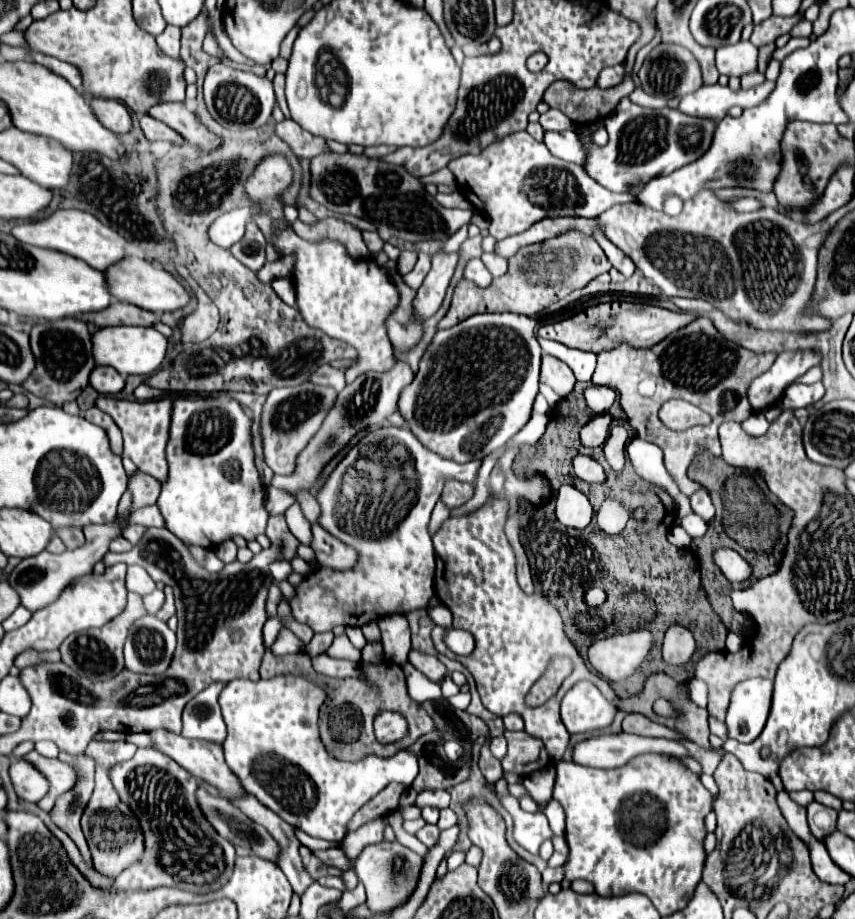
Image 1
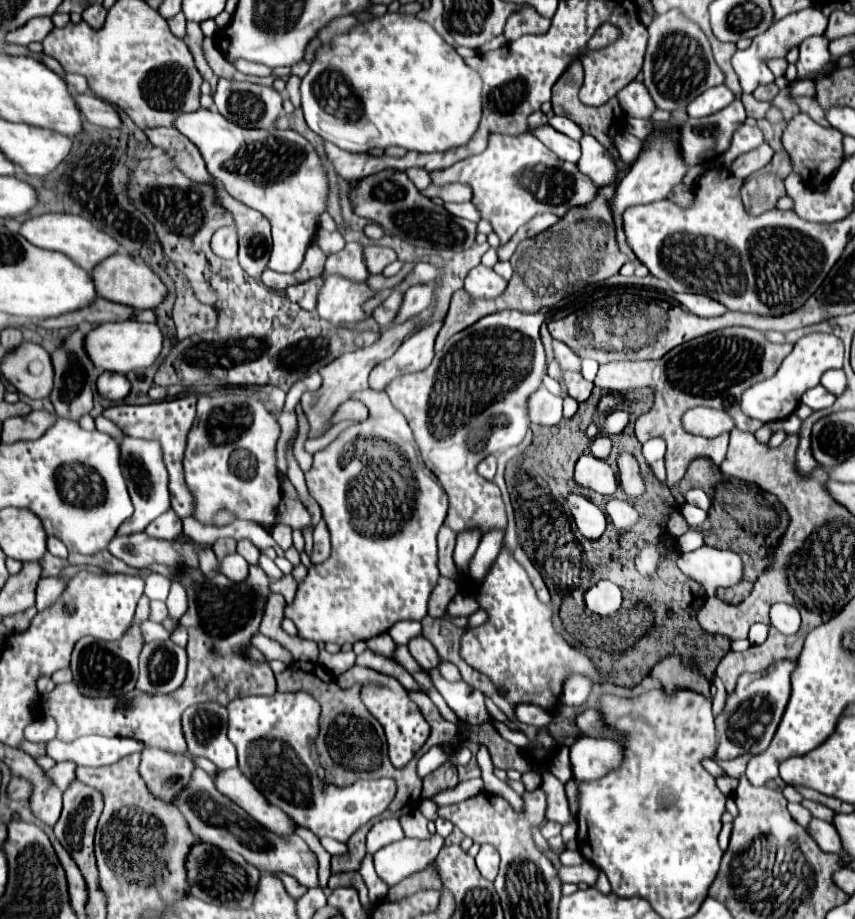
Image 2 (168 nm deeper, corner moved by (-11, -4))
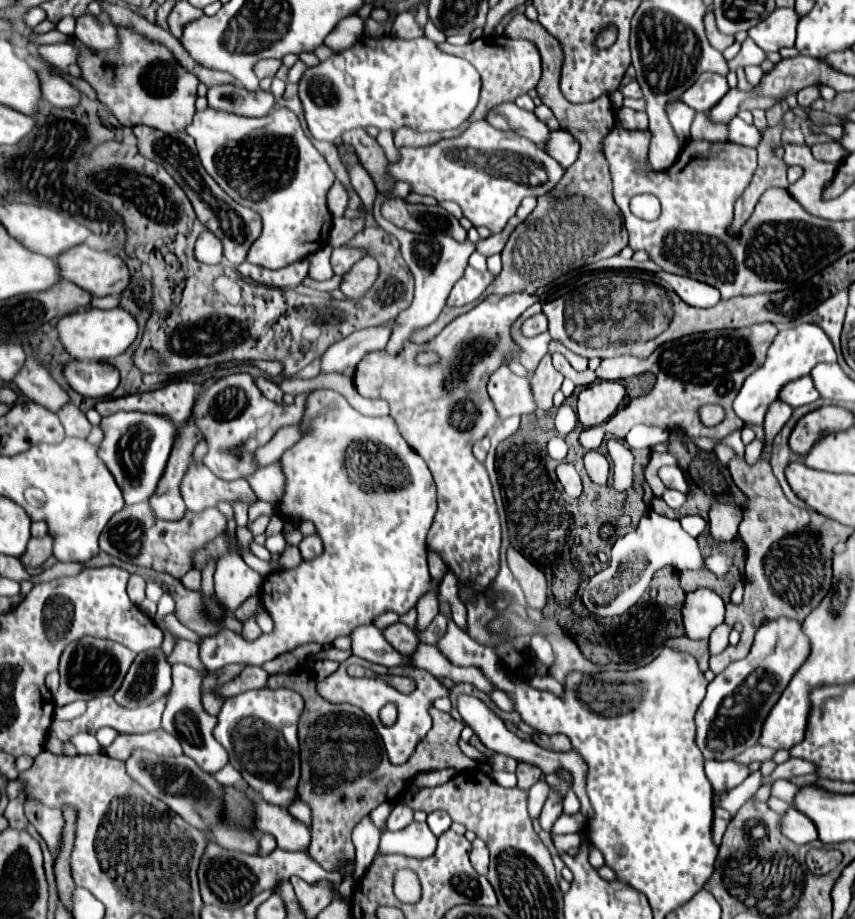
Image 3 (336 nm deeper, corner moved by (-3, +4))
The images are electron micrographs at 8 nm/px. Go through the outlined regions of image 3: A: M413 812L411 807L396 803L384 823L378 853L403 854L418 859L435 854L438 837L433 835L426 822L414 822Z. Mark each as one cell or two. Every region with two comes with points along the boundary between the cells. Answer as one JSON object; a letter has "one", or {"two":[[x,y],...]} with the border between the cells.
{"A":{"two":[[413,821],[401,829],[383,830]]}}

